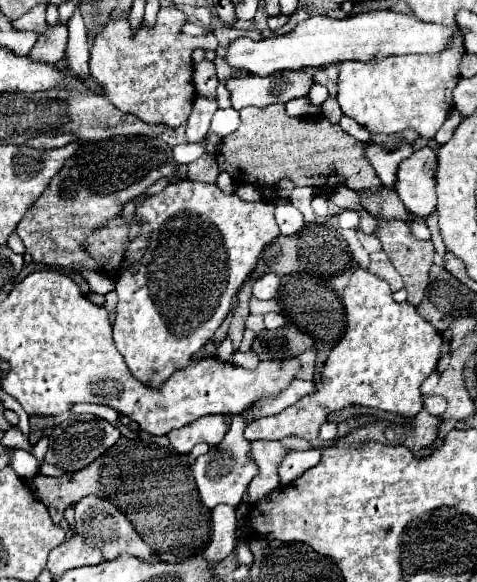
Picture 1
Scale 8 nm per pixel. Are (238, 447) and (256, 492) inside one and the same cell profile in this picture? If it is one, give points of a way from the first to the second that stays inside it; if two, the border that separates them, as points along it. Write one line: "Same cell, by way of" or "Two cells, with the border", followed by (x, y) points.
Two cells, with the border (246, 493), (251, 480), (259, 471), (259, 467), (251, 455), (250, 441)

